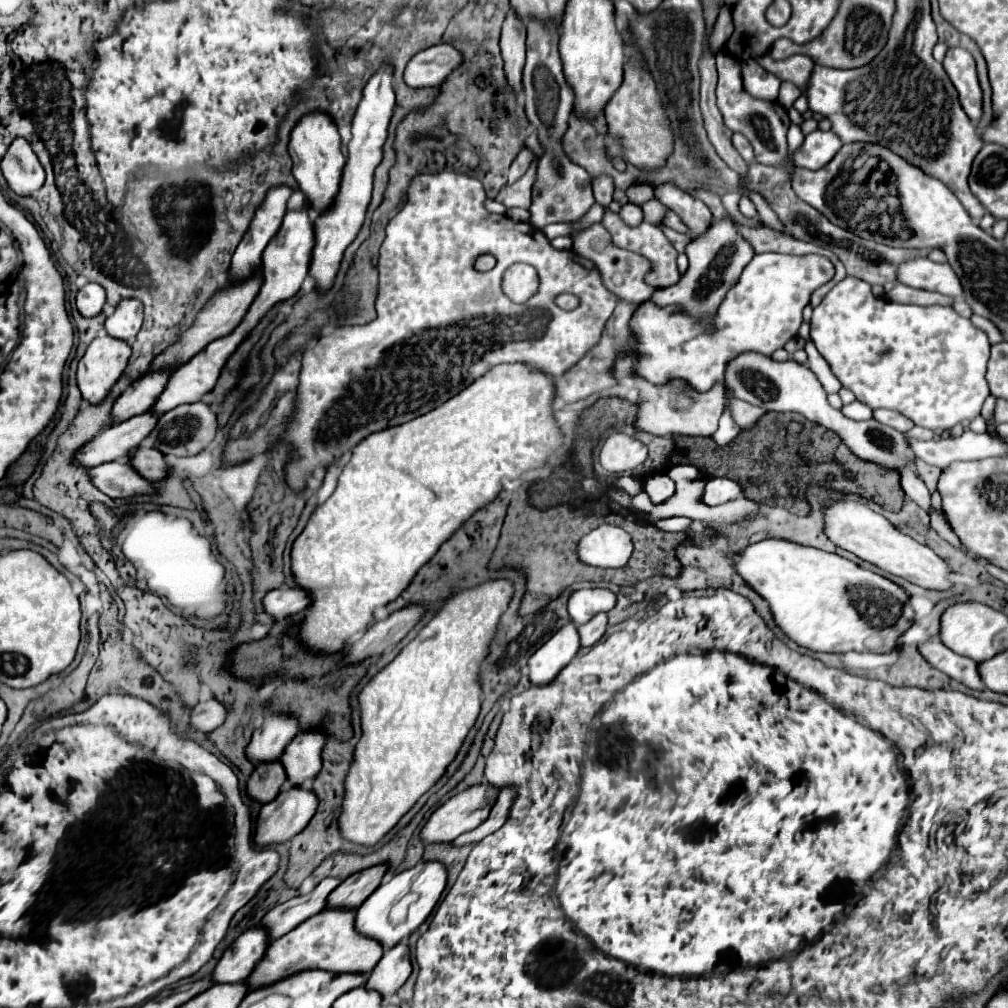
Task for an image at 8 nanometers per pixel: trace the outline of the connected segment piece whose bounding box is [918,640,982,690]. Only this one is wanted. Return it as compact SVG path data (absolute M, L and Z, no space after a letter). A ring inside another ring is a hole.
M940 640L924 642L924 644L918 646L918 650L924 656L924 660L930 666L934 666L936 670L948 674L950 678L966 684L972 690L980 690L982 688L982 678L978 676L978 666L968 656L960 656L960 654L952 652Z

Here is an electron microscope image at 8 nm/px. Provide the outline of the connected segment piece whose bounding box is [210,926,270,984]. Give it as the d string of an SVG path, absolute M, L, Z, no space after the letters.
M264 926L246 930L236 938L236 942L224 952L216 970L212 972L214 984L224 982L242 982L250 976L254 966L264 958L270 944L270 936Z

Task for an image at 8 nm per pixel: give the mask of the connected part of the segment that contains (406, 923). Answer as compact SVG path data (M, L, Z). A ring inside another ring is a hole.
M418 862L416 866L386 878L356 910L358 932L378 940L384 948L392 948L428 918L446 888L446 874L448 872L442 862Z

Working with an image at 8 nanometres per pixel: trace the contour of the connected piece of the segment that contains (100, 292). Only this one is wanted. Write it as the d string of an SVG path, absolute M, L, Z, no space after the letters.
M100 284L84 286L76 296L76 306L78 306L80 314L86 318L100 314L104 308L104 302L106 302L106 292Z

